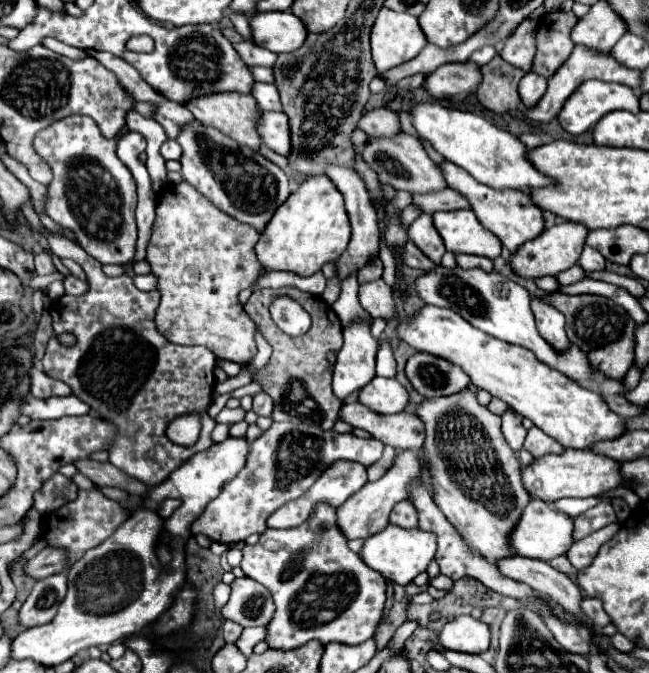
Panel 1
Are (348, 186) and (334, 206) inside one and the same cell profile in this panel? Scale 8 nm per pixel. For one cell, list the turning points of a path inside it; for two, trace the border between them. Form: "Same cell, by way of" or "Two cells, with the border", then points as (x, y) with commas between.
Two cells, with the border (326, 176), (330, 178), (330, 181), (334, 183), (336, 189), (340, 191), (344, 198), (344, 207), (346, 208), (351, 229)

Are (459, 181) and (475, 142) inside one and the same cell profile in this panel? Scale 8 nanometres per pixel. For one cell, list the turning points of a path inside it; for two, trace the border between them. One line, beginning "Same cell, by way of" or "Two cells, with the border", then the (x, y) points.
Two cells, with the border (445, 160), (466, 170), (467, 174), (471, 175), (471, 178), (477, 179), (480, 183), (485, 183), (494, 189), (511, 189), (527, 192)

